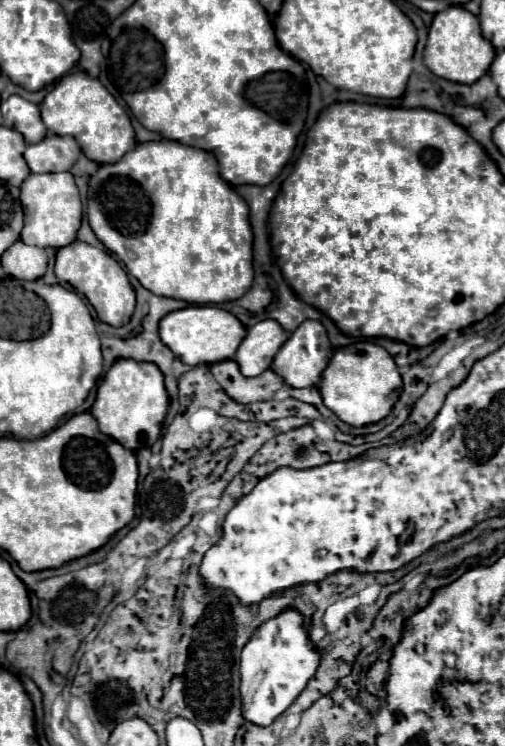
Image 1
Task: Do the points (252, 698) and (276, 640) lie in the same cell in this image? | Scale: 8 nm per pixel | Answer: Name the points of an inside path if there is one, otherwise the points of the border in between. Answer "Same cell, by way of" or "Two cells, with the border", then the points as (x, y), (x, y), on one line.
Same cell, by way of (273, 674)

